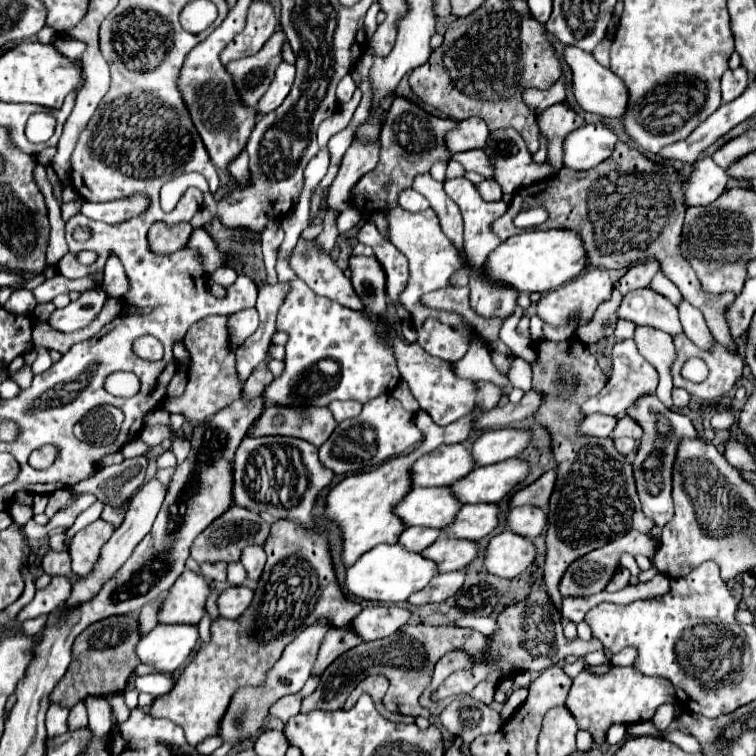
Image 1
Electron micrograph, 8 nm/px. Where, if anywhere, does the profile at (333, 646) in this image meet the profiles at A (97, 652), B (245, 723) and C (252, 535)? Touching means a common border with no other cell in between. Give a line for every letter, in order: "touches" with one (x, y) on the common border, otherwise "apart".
A: apart
B: touches (317, 651)
C: apart

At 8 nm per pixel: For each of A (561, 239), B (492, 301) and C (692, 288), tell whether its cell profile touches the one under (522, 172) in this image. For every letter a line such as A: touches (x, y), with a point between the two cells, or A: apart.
A: apart
B: apart
C: touches (530, 185)

